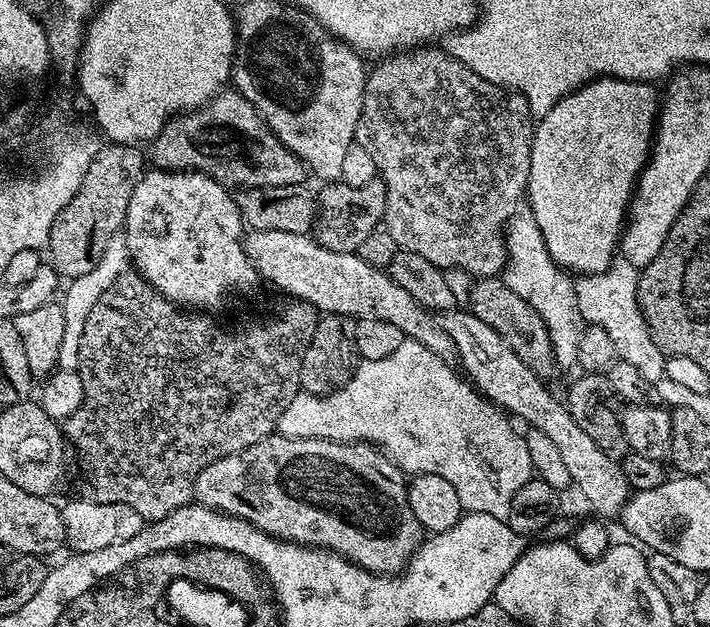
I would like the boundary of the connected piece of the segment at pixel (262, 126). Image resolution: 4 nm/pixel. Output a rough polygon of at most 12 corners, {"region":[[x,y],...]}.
{"region":[[242,93],[172,117],[151,163],[229,190],[301,183],[304,164]]}

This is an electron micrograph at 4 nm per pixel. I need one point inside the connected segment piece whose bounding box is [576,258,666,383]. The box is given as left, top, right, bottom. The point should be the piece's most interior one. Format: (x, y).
(609, 300)

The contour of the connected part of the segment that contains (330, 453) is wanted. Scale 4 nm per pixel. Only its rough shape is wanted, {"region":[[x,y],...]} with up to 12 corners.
{"region":[[273,434],[195,503],[400,574],[426,533],[375,444]]}

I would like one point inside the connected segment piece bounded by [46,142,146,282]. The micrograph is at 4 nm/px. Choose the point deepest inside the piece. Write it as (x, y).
(79, 236)

